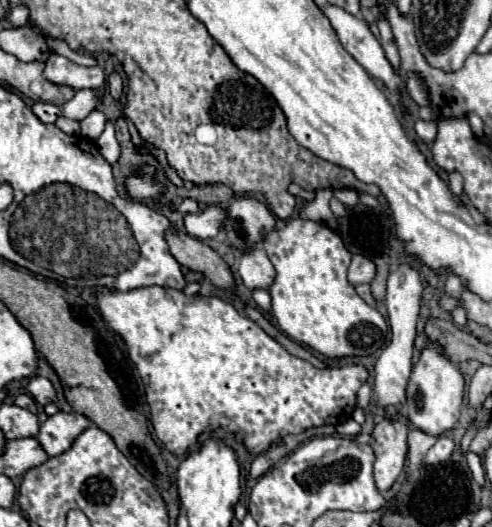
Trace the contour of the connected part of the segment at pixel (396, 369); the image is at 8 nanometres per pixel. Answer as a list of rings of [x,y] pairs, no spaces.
[[[408,264],[398,266],[394,272],[390,272],[388,278],[388,292],[386,292],[386,308],[388,308],[388,322],[392,328],[392,342],[390,346],[380,354],[376,368],[374,368],[374,400],[378,406],[388,408],[404,402],[406,396],[406,380],[410,376],[412,368],[412,354],[414,354],[414,338],[416,338],[416,322],[420,314],[420,294],[422,294],[422,282],[416,270],[412,270]]]

